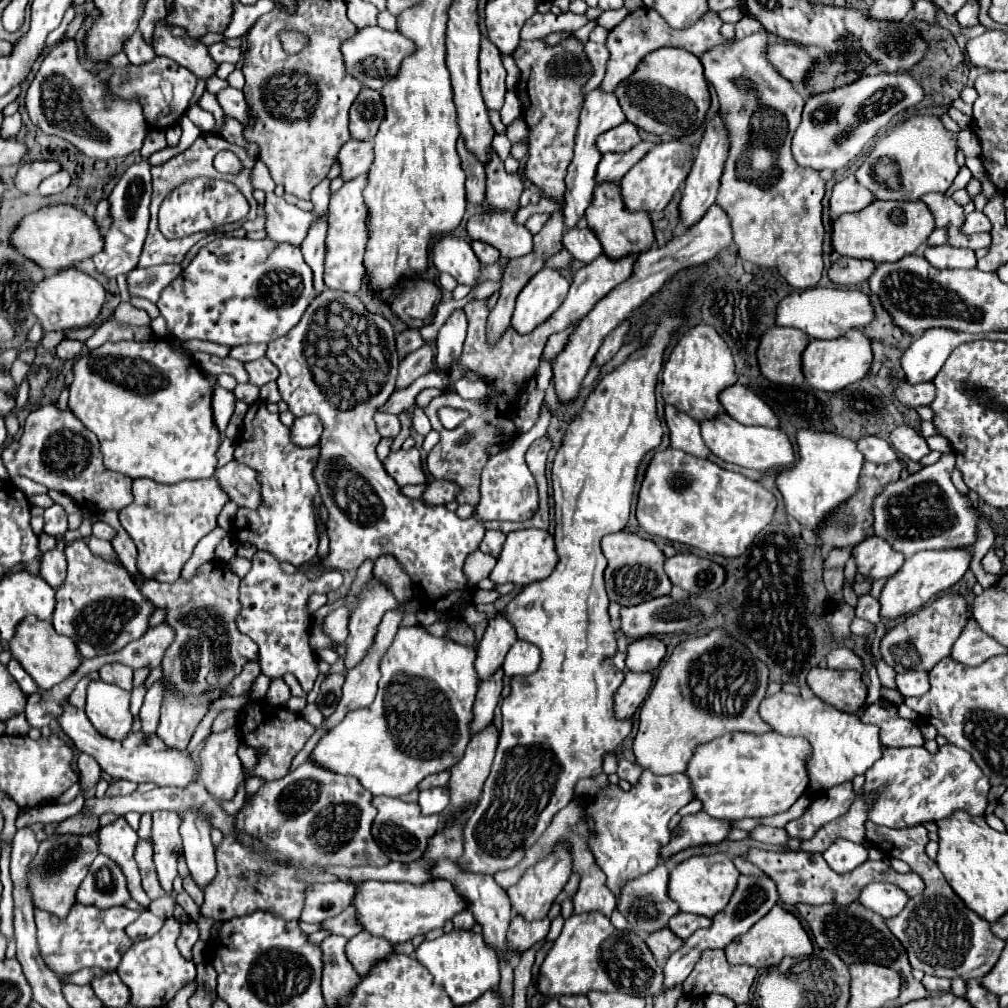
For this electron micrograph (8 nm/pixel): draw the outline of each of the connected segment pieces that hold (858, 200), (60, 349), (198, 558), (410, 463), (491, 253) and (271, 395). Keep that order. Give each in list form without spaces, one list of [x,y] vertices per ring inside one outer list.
[[[847,175],[845,179],[841,179],[835,187],[833,187],[833,195],[831,195],[831,215],[839,217],[843,213],[853,213],[853,211],[861,211],[863,207],[871,205],[875,201],[875,195],[861,187],[855,179],[855,175]]]
[[[65,339],[56,347],[56,354],[63,360],[74,360],[77,355],[81,354],[83,343],[81,341],[69,341]]]
[[[217,527],[217,529],[213,529],[209,535],[205,535],[205,537],[197,543],[191,559],[185,563],[185,569],[181,571],[181,577],[183,577],[183,579],[191,579],[191,577],[195,575],[195,571],[197,571],[203,563],[215,559],[215,547],[223,541],[225,535],[227,535],[227,531],[225,531],[223,527]]]
[[[415,447],[409,451],[405,451],[405,449],[391,451],[387,455],[387,459],[383,461],[383,465],[385,465],[387,473],[397,481],[399,487],[425,483],[425,473],[421,469],[421,457]]]
[[[473,241],[471,247],[473,247],[477,259],[481,261],[481,265],[491,265],[491,263],[495,263],[501,257],[495,247],[491,247],[491,245],[483,243],[483,241]]]
[[[269,381],[269,383],[265,383],[265,385],[261,387],[261,399],[263,399],[263,401],[271,401],[271,403],[277,403],[277,401],[281,399],[275,381]]]

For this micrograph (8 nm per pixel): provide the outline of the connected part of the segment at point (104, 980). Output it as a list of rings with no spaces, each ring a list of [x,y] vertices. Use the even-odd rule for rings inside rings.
[[[117,973],[93,977],[91,987],[105,1007],[127,1007],[129,1003],[129,989],[121,983]]]

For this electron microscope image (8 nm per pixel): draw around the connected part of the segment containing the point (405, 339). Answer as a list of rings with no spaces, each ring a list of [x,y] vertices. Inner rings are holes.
[[[407,329],[407,331],[403,331],[403,333],[397,335],[397,349],[399,349],[401,357],[405,357],[411,351],[417,351],[423,343],[425,341],[421,339],[419,329]]]

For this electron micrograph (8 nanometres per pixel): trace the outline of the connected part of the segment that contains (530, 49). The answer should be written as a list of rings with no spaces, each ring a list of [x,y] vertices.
[[[573,33],[557,45],[547,45],[543,39],[521,41],[513,59],[521,69],[517,97],[521,101],[523,119],[529,125],[531,141],[525,179],[539,185],[545,195],[563,203],[563,179],[567,175],[567,165],[573,159],[573,139],[583,103],[583,87],[589,81],[593,67],[585,55],[585,45]]]

